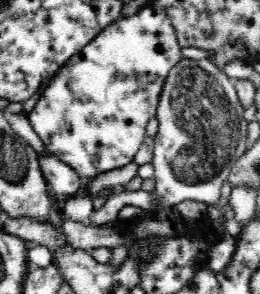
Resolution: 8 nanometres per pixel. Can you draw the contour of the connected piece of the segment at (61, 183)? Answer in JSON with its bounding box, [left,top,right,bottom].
[38,151,81,197]

